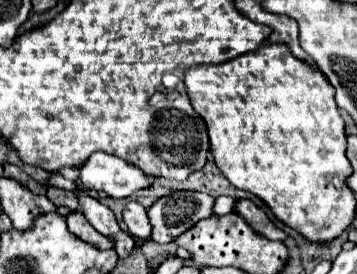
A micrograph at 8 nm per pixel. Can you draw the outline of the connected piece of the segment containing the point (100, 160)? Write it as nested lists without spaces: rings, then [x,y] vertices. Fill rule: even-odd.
[[[93,153],[87,165],[83,165],[79,171],[83,191],[105,191],[115,199],[131,197],[135,191],[153,185],[153,179],[139,167],[107,153]]]

